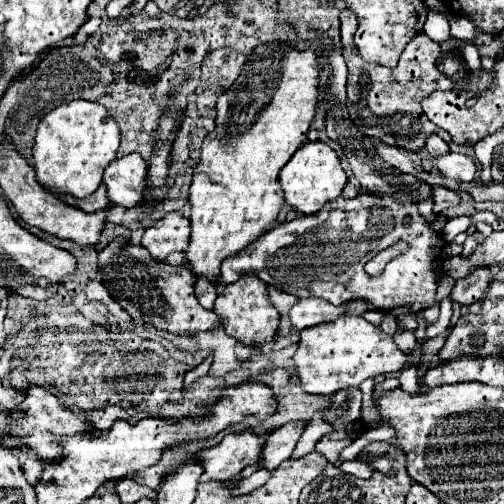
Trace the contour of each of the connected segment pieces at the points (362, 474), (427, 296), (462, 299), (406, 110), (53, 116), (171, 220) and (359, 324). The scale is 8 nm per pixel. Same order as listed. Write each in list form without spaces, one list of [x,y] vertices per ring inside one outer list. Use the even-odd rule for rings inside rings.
[[[343,461],[341,463],[341,469],[345,471],[345,473],[351,473],[351,475],[361,478],[361,479],[369,479],[373,473],[373,467],[371,465],[367,465],[367,463],[361,463],[361,461]]]
[[[363,195],[355,199],[333,199],[323,209],[319,209],[313,215],[297,217],[289,223],[281,223],[277,229],[267,231],[257,241],[249,243],[243,251],[233,255],[231,259],[225,259],[221,265],[221,273],[215,285],[229,285],[237,281],[241,275],[257,275],[261,281],[265,281],[271,287],[277,287],[281,291],[287,291],[295,297],[323,297],[333,305],[343,305],[353,299],[367,299],[381,311],[397,317],[401,313],[417,313],[421,309],[435,305],[435,291],[437,291],[437,265],[443,261],[439,259],[443,253],[443,241],[441,233],[435,233],[431,225],[425,223],[425,219],[419,215],[417,205],[413,203],[401,203],[391,197],[377,197],[377,195]],[[397,241],[405,241],[409,245],[407,253],[397,255],[389,261],[389,267],[379,277],[371,277],[365,273],[365,263],[371,261],[379,251],[385,247],[395,245]]]
[[[489,269],[473,271],[469,277],[465,277],[457,283],[459,287],[453,287],[451,299],[459,305],[471,305],[485,295],[485,291],[489,287],[489,281],[491,281],[491,271]]]
[[[349,9],[341,13],[341,41],[343,41],[343,55],[347,59],[347,109],[353,123],[363,129],[373,129],[375,133],[365,133],[367,137],[381,139],[385,145],[401,147],[407,151],[421,151],[425,147],[427,137],[439,135],[443,141],[451,143],[451,137],[445,129],[433,125],[427,115],[421,111],[421,99],[435,89],[443,89],[445,75],[437,71],[435,61],[441,47],[431,41],[425,33],[413,37],[413,41],[405,47],[405,59],[399,61],[395,69],[373,65],[363,61],[359,55],[353,55],[355,43],[353,35],[357,29],[357,17]]]
[[[75,99],[71,103],[59,105],[49,111],[35,135],[33,161],[37,181],[45,187],[53,187],[59,193],[71,193],[75,197],[89,197],[99,185],[105,167],[117,159],[119,149],[119,127],[109,111],[85,99]]]
[[[177,211],[167,213],[153,227],[149,227],[141,239],[141,245],[153,259],[165,261],[173,251],[185,251],[189,245],[189,221]]]
[[[343,315],[337,321],[303,329],[299,349],[293,359],[303,389],[315,395],[333,395],[337,391],[357,387],[369,377],[401,371],[409,363],[409,355],[399,351],[391,335],[383,333],[363,317],[351,315]]]

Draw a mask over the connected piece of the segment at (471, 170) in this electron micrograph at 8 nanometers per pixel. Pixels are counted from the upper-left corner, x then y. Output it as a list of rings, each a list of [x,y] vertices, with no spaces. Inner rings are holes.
[[[423,153],[423,167],[425,167],[425,171],[439,169],[439,173],[443,173],[451,179],[457,179],[457,181],[473,181],[475,173],[477,173],[475,161],[461,153],[449,153],[439,159],[431,159],[427,153]]]

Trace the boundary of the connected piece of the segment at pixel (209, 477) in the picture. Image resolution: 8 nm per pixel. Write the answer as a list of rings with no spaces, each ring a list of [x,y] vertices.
[[[255,433],[227,435],[217,447],[199,451],[195,461],[203,465],[201,483],[229,481],[239,475],[247,465],[253,465],[259,459],[265,439],[267,435],[259,437]]]

